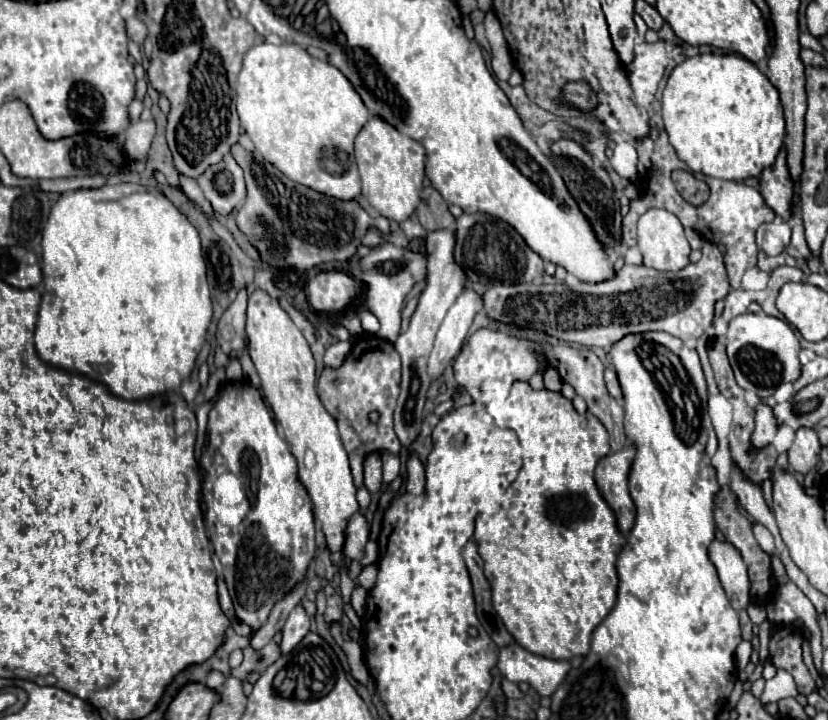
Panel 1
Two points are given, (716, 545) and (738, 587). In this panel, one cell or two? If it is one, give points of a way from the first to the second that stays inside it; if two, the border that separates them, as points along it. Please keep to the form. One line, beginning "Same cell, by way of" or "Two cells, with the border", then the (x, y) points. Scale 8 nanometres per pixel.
Same cell, by way of (731, 587)

